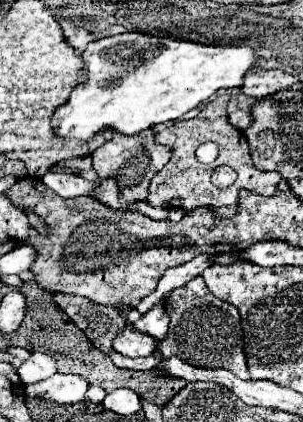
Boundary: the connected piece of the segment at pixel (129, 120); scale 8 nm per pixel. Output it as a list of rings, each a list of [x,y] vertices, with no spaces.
[[[122,33],[122,35],[114,35],[114,37],[104,37],[98,41],[88,43],[86,51],[82,53],[84,59],[84,73],[86,77],[80,77],[80,85],[72,91],[72,95],[68,97],[68,101],[64,105],[60,105],[52,117],[52,127],[58,135],[62,137],[72,137],[72,139],[82,139],[88,141],[94,133],[102,131],[102,129],[114,129],[120,131],[124,135],[136,135],[144,129],[150,129],[158,123],[166,123],[166,121],[174,121],[174,119],[182,119],[182,115],[198,105],[202,105],[212,93],[216,93],[218,89],[238,89],[244,83],[244,75],[248,71],[254,69],[256,61],[258,61],[258,53],[250,47],[250,45],[204,45],[204,43],[196,43],[196,41],[188,41],[188,39],[176,39],[176,37],[158,37],[158,35],[148,35],[148,33]]]

